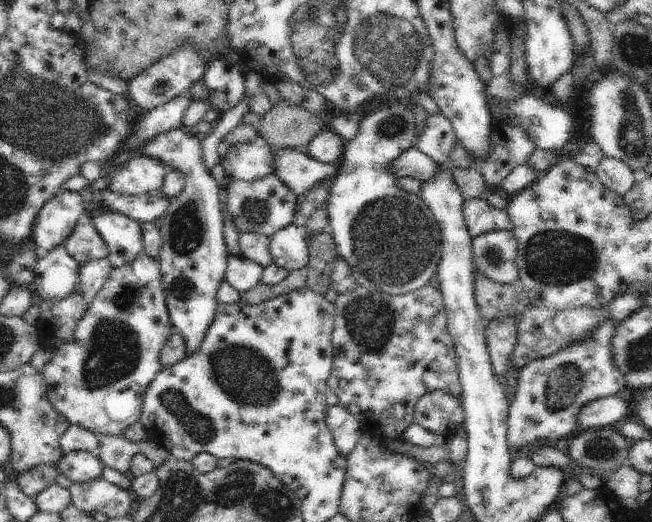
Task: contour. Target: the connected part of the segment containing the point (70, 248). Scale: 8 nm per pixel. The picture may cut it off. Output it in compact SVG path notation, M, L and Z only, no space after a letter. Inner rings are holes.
M90 219L78 223L64 244L66 252L81 265L106 259L109 253L107 244Z

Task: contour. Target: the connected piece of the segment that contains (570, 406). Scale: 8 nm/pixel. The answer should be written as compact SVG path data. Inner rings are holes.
M604 321L588 340L568 345L556 354L530 362L519 370L518 391L509 406L508 448L526 444L554 445L577 427L578 411L591 400L616 394L625 388L624 375L614 366L611 340L619 323Z

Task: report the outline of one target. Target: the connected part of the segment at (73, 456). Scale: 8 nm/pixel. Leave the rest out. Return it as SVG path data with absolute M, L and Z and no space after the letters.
M74 451L63 454L55 464L58 474L63 474L73 483L89 483L102 477L105 464L90 451Z

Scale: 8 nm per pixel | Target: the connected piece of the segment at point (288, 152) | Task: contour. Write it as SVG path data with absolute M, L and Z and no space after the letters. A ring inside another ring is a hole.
M286 149L274 150L273 173L301 199L319 182L334 180L340 164L323 163L312 158L306 150Z

